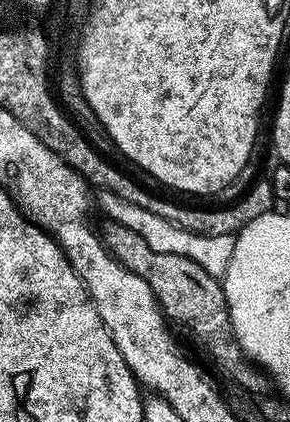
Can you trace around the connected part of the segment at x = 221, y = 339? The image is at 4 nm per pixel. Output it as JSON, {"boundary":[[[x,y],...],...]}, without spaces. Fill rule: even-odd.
{"boundary":[[[108,220],[102,226],[102,241],[120,263],[130,272],[142,276],[146,284],[150,284],[150,292],[158,300],[161,310],[173,323],[181,322],[198,341],[204,345],[206,353],[212,357],[212,362],[235,385],[241,386],[253,396],[261,396],[274,383],[265,371],[261,370],[255,362],[246,360],[243,348],[232,331],[230,312],[226,304],[226,296],[221,279],[210,276],[202,264],[190,260],[186,256],[178,256],[174,252],[154,252],[138,232],[126,228],[122,224]]]}

